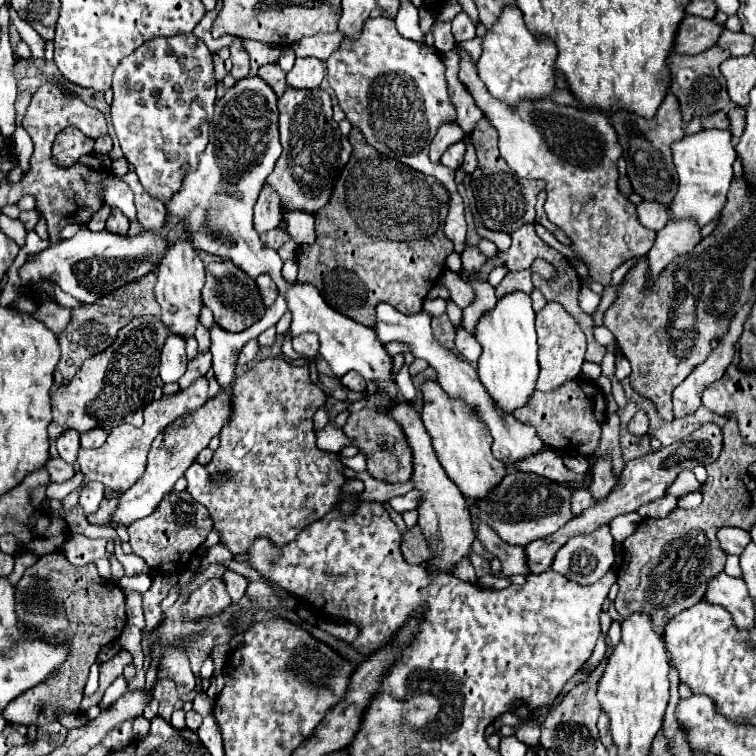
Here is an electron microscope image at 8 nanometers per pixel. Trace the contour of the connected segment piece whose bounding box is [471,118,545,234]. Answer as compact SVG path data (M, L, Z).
M483 118L477 128L471 132L473 146L477 150L479 164L475 172L471 174L471 190L477 200L477 210L483 220L483 226L489 230L499 230L513 234L525 224L535 222L535 198L545 188L543 180L527 180L527 178L515 178L511 168L501 160L497 150L497 134L495 128L489 124L487 118Z

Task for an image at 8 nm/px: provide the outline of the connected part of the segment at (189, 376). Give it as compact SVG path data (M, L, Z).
M207 350L207 352L199 352L197 358L189 360L187 372L179 378L179 382L177 382L177 384L179 384L179 390L189 388L199 376L205 376L209 368L211 368L211 352L209 352L209 350Z

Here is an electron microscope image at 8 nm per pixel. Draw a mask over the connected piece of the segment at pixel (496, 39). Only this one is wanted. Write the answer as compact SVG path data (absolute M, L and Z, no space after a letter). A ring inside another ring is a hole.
M503 6L499 20L483 36L483 52L477 60L477 72L491 96L517 104L523 96L547 98L555 88L553 64L557 58L555 44L547 38L535 40L523 22L523 12L517 6Z

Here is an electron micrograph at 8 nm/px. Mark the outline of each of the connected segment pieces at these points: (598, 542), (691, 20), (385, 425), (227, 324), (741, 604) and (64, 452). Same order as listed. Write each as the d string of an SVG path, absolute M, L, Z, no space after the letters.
M609 524L595 532L575 536L557 552L553 570L577 584L597 582L613 566L613 536Z
M685 16L675 40L675 54L699 54L717 44L723 24L701 16Z
M375 408L351 412L351 416L357 416L357 420L347 420L345 432L357 442L359 452L367 456L367 472L377 480L407 482L413 476L413 468L411 468L411 446L407 444L407 436L403 436L403 428L399 428L395 420L387 420L387 416L379 414Z
M231 260L211 262L205 266L205 286L203 286L203 304L213 312L215 322L227 332L243 332L255 324L265 314L265 304L259 296L257 284L243 270L239 270Z
M725 572L717 574L709 580L705 600L709 604L723 606L737 628L753 628L755 626L755 612L753 600L749 596L747 584L741 578L731 578Z
M67 430L63 432L59 438L57 438L57 450L59 450L59 456L67 462L67 464L73 464L77 460L77 452L79 452L79 432L75 430Z

